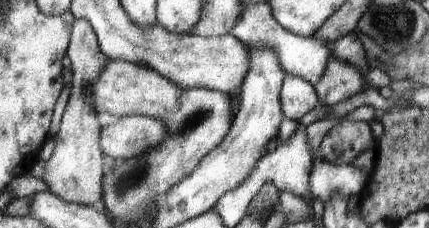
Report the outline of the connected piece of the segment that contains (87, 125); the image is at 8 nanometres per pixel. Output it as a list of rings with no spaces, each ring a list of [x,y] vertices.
[[[75,17],[67,55],[72,63],[72,86],[57,133],[56,147],[46,162],[45,180],[50,190],[67,202],[99,207],[104,177],[101,125],[94,107],[95,84],[108,65],[109,59],[101,52],[97,35],[86,18]]]

